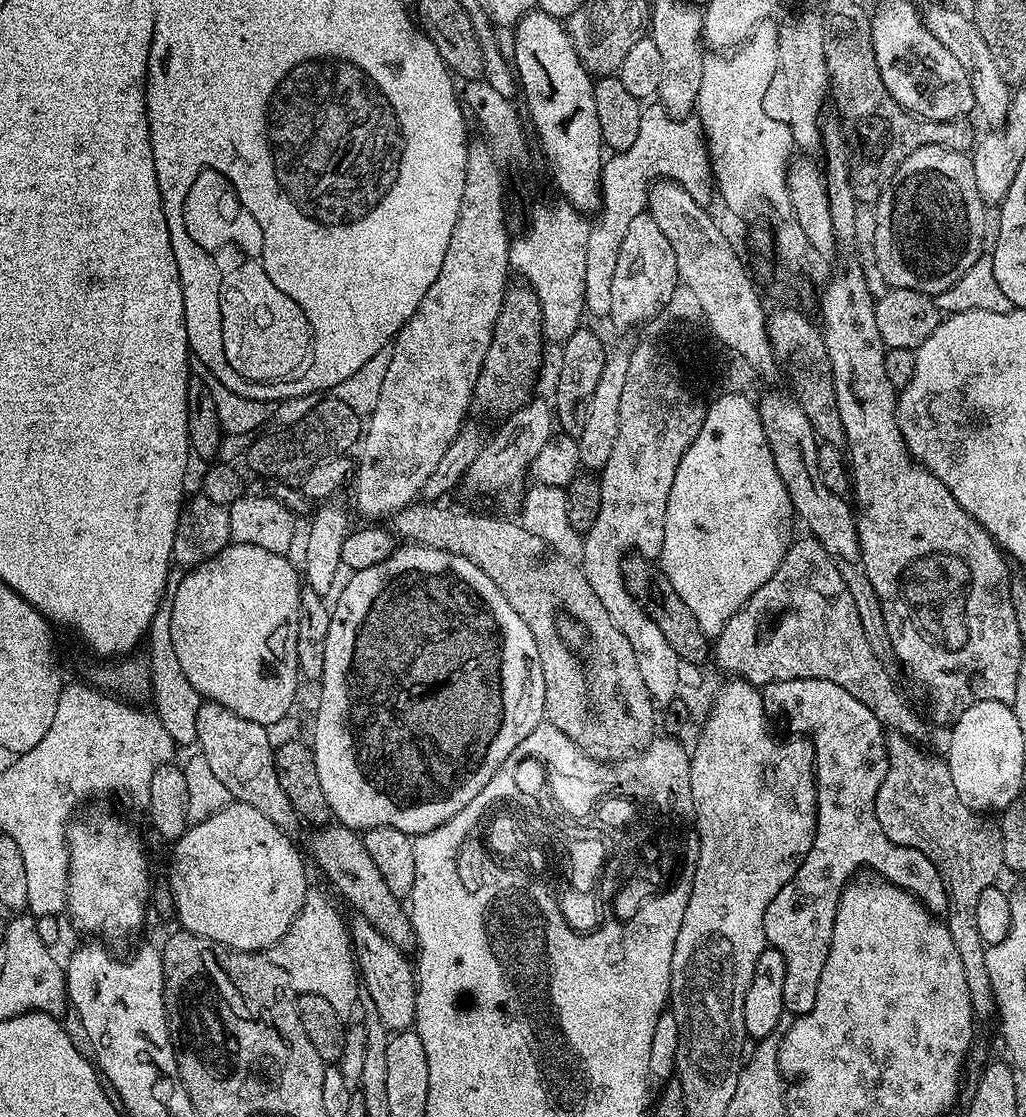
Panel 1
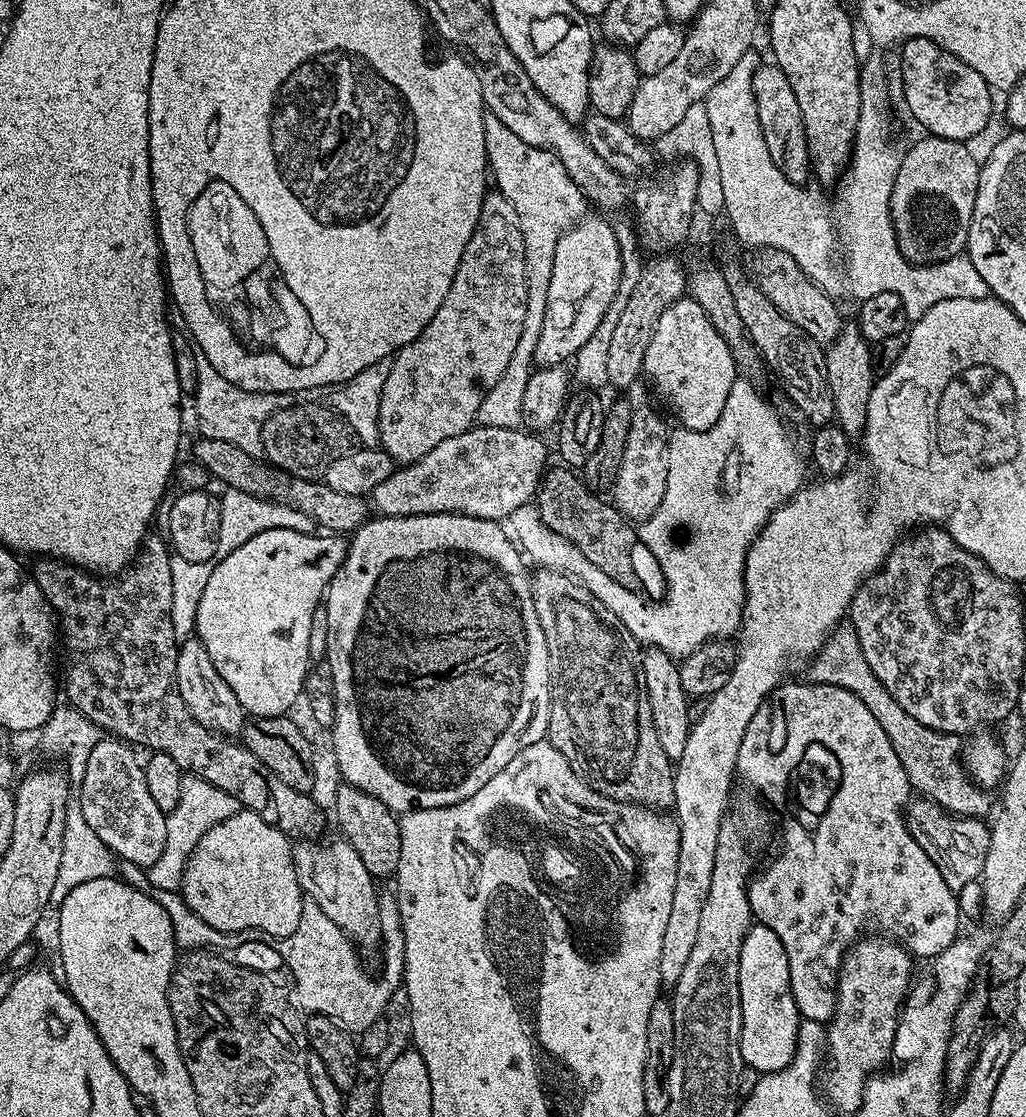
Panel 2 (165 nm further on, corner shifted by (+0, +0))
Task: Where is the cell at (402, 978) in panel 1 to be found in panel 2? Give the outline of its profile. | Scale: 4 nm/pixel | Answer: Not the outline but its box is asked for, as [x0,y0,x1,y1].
[292,838,382,949]

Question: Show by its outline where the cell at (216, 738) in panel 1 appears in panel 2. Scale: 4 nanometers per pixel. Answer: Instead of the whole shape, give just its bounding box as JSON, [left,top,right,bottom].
[176,638,246,738]

